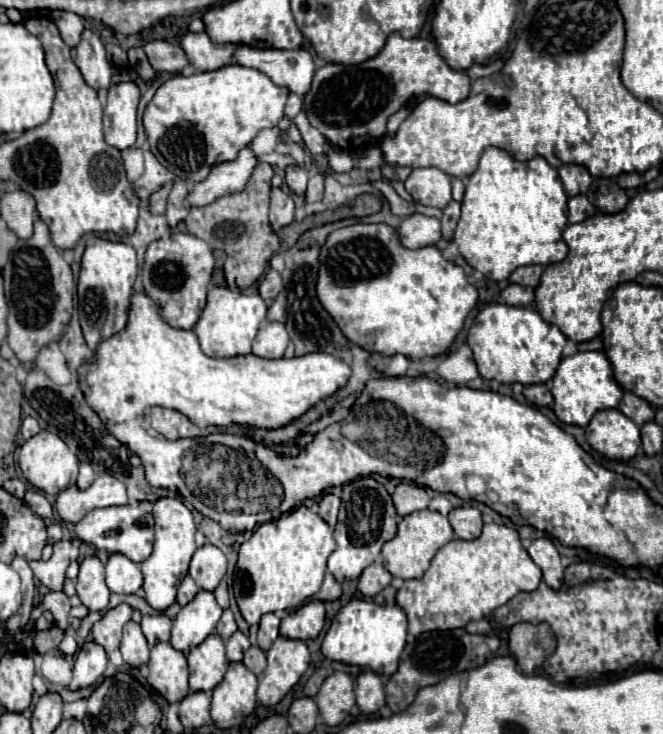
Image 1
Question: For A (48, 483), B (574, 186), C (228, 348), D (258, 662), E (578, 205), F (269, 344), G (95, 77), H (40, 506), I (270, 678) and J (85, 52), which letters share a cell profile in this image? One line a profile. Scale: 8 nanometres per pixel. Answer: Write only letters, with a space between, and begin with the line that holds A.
A
B
C
D
E
F
G J
H
I

